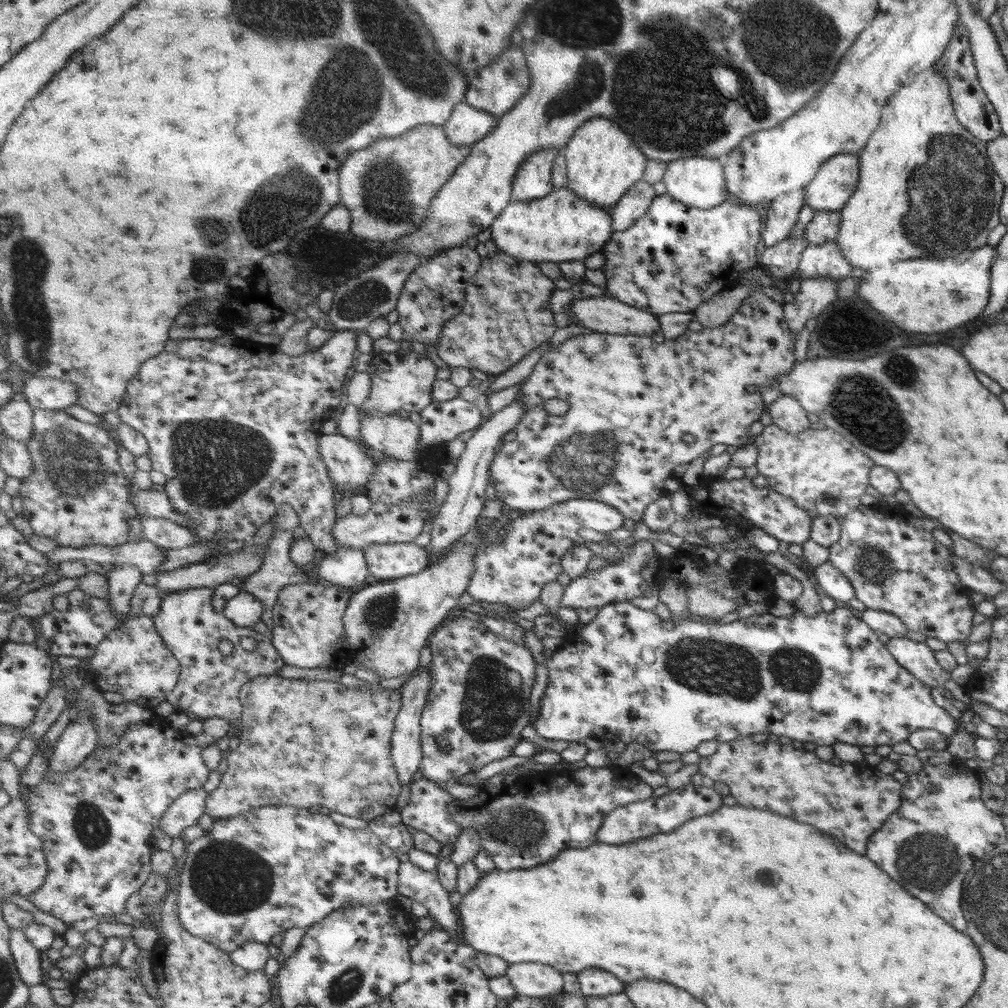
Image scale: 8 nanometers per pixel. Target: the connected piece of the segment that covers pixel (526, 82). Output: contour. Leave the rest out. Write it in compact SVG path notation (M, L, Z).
M522 50L503 51L494 62L487 64L470 79L466 101L469 105L491 112L495 118L500 119L513 108L517 102L526 96L531 87L531 71L528 70L527 60Z

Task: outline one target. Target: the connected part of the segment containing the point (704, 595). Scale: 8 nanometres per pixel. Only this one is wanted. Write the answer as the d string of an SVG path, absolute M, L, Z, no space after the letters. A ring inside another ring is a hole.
M693 586L686 594L689 597L689 612L699 616L708 616L716 620L729 612L735 612L737 608L731 599L723 598L721 594L706 590L703 586Z

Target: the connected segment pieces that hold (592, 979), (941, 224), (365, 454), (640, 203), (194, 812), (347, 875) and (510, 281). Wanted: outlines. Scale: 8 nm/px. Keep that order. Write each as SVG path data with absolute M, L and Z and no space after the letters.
M589 967L577 974L580 990L585 997L606 998L611 994L624 993L626 983L605 969Z
M931 66L921 73L915 74L909 82L901 85L881 108L877 128L869 135L865 146L857 154L859 179L857 179L855 190L838 210L839 230L833 241L837 244L841 256L847 260L849 266L861 268L861 270L875 270L877 266L883 266L885 260L889 260L889 262L911 260L911 258L923 258L927 254L931 254L933 258L955 258L957 254L985 245L987 233L992 229L992 226L987 226L987 224L989 224L989 218L997 212L1004 186L1000 178L993 173L993 168L987 160L985 143L971 136L953 116L948 88L949 84L945 82L945 78L934 70L934 66Z
M341 433L321 434L319 450L340 496L349 486L363 489L375 472L376 457L358 440Z
M645 178L637 182L610 210L611 216L613 216L613 230L623 232L635 224L649 210L656 196L655 188Z
M199 788L183 794L167 810L160 822L160 829L171 838L182 837L185 829L198 824L206 813L208 793Z
M262 806L253 809L245 814L231 818L215 819L215 826L211 832L206 832L205 836L198 838L195 842L188 843L187 860L183 870L180 872L179 886L179 919L187 930L194 935L207 939L207 942L232 953L234 950L241 948L246 942L261 942L270 944L271 938L275 934L283 935L285 931L294 928L307 928L317 925L327 915L343 907L353 907L382 903L389 900L400 900L399 895L399 870L402 866L404 857L400 856L396 850L393 850L387 843L379 838L367 825L365 829L353 830L346 826L336 823L329 815L321 813L311 813L307 809L300 809L296 806Z
M500 249L491 257L483 257L481 269L471 282L467 282L467 304L464 312L453 316L445 324L443 338L437 346L438 356L451 368L477 368L490 377L503 374L511 366L521 362L527 354L553 338L558 326L551 307L551 296L557 289L550 275L543 273L535 262L518 261Z

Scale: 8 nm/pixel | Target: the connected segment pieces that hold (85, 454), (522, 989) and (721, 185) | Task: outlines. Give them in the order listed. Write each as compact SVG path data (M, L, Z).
M35 408L34 425L35 432L33 432L31 440L26 441L26 445L29 451L31 451L35 470L33 470L33 476L23 478L23 488L21 488L21 492L19 494L23 502L23 512L20 516L29 521L35 535L51 538L63 547L85 547L99 544L107 546L110 550L112 550L119 545L126 544L127 540L129 540L129 532L131 532L131 524L129 524L129 520L131 520L131 518L136 518L139 514L135 509L135 506L133 506L133 502L131 502L131 499L133 499L131 498L131 495L133 495L133 484L123 472L122 464L119 460L119 442L115 440L113 434L111 434L111 432L109 432L103 424L95 425L87 422L81 422L81 420L73 418L71 414L67 414L67 412L64 412L63 410Z
M537 962L510 964L506 974L518 996L551 997L563 991L563 974L554 966Z
M699 156L669 163L664 184L679 202L710 209L725 200L725 179L721 160Z

